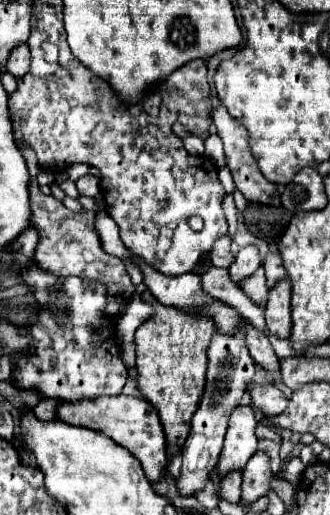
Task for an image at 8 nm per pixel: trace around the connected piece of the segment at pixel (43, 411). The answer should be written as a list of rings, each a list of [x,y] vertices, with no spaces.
[[[41,399],[37,405],[35,405],[35,413],[37,413],[37,417],[41,417],[43,421],[47,419],[47,421],[51,421],[51,419],[55,419],[55,407],[57,407],[57,403],[59,401],[55,401],[55,399]]]

